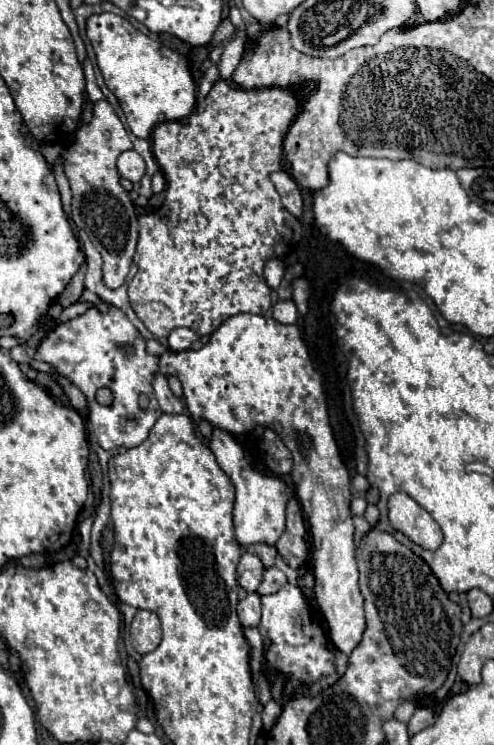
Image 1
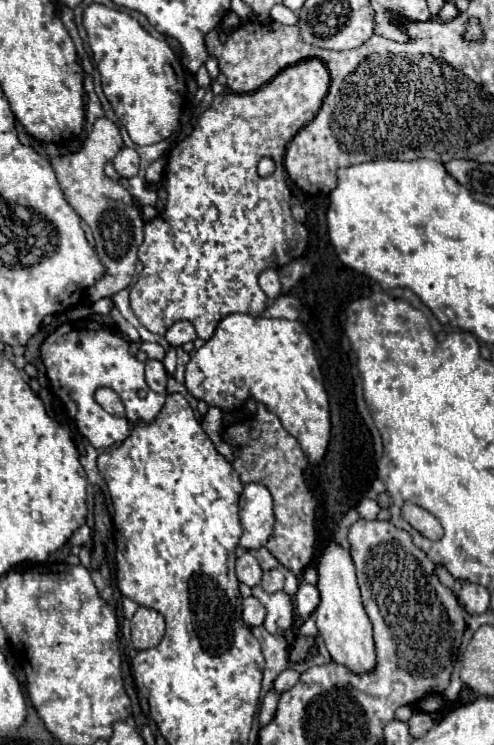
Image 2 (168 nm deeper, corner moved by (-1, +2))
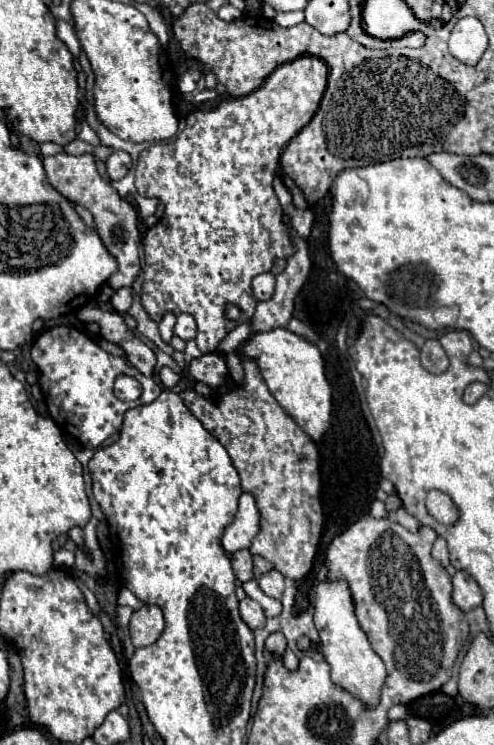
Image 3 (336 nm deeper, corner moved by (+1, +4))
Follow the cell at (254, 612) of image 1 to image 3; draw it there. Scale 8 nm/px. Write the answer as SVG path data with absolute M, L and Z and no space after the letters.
M244 598L242 602L240 602L240 616L242 616L242 620L254 630L254 628L262 628L264 624L266 624L266 616L264 616L264 612L262 612L262 606L256 602L256 600L252 600L252 598Z

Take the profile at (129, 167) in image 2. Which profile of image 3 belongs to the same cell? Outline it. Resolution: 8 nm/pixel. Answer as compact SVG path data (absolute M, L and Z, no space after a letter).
M114 152L106 160L106 170L108 170L110 180L114 182L114 180L124 178L128 174L128 170L130 170L130 164L132 164L132 160L130 160L130 154L128 152Z

